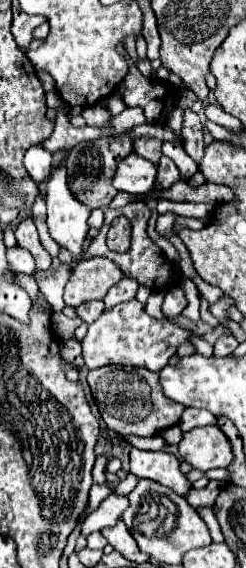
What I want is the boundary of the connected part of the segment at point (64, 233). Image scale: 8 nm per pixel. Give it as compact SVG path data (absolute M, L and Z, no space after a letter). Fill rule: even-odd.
M64 165L58 167L52 173L52 179L48 183L48 197L46 197L46 207L48 207L48 231L50 237L74 259L80 259L82 255L82 245L88 233L88 217L90 209L86 205L78 203L74 195L70 195L70 189L66 185L66 169Z

